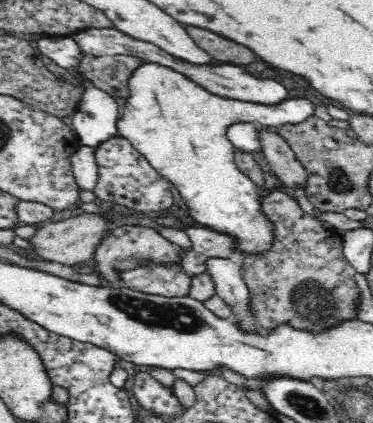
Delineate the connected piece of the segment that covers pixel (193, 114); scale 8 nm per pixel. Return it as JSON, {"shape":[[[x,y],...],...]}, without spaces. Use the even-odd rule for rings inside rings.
{"shape":[[[144,62],[130,72],[124,116],[118,120],[120,138],[126,138],[146,156],[150,166],[170,180],[182,194],[192,218],[206,228],[238,234],[240,250],[262,250],[270,244],[270,226],[258,216],[260,192],[236,168],[236,152],[226,130],[232,124],[256,124],[272,128],[300,124],[316,114],[316,106],[304,98],[290,98],[282,104],[256,104],[246,100],[218,98],[198,84],[162,64]]]}

